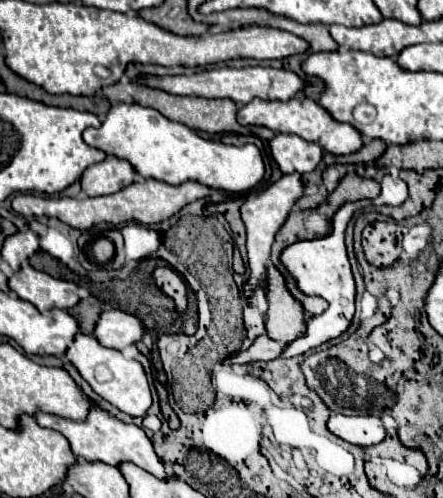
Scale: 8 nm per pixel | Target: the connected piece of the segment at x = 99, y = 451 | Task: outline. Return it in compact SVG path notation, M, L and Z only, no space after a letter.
M91 407L87 419L81 421L81 423L69 421L69 419L61 419L61 417L55 417L55 415L45 415L45 413L37 413L35 419L37 419L37 423L41 427L53 429L53 431L61 433L63 437L67 437L67 441L71 443L71 449L73 449L73 453L75 453L75 457L79 461L89 461L89 463L101 461L101 463L107 463L111 467L119 467L121 463L127 461L127 463L135 463L137 467L149 471L151 475L155 475L161 481L173 479L173 475L165 469L163 461L155 453L153 443L149 441L149 437L145 435L145 431L141 427L127 425L127 423L111 417L107 411Z

